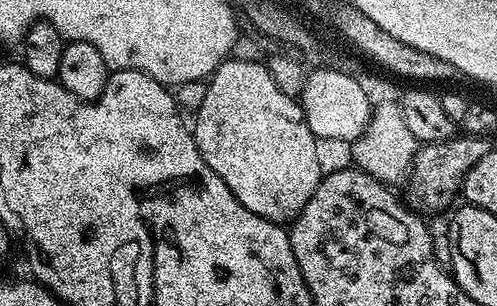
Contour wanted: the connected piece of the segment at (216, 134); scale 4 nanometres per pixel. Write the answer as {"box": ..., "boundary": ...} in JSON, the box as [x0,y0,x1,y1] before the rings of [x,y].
{"box":[194,58,322,225],"boundary":[[[236,58],[225,59],[215,75],[207,80],[206,97],[202,97],[202,105],[194,113],[196,144],[206,165],[218,173],[243,207],[258,217],[284,225],[295,220],[320,184],[322,170],[320,151],[316,148],[318,138],[311,132],[301,104],[274,85],[274,77],[270,77],[263,62]]]}

